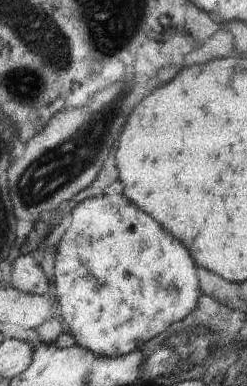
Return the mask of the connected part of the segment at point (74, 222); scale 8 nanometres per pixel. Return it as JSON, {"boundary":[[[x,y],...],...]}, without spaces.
{"boundary":[[[124,194],[97,195],[75,206],[71,211],[71,224],[66,229],[57,246],[54,282],[60,305],[60,318],[70,328],[69,333],[75,338],[76,343],[89,349],[94,355],[98,355],[98,357],[116,357],[117,355],[129,353],[134,349],[144,347],[148,341],[152,341],[152,339],[164,333],[169,326],[179,322],[188,316],[189,313],[194,313],[196,307],[198,307],[198,301],[204,295],[204,290],[201,287],[201,279],[198,281],[198,275],[196,275],[196,265],[194,265],[190,253],[186,251],[186,247],[170,231],[166,231],[152,215],[144,213],[136,203],[132,203],[130,199],[126,199]]]}

